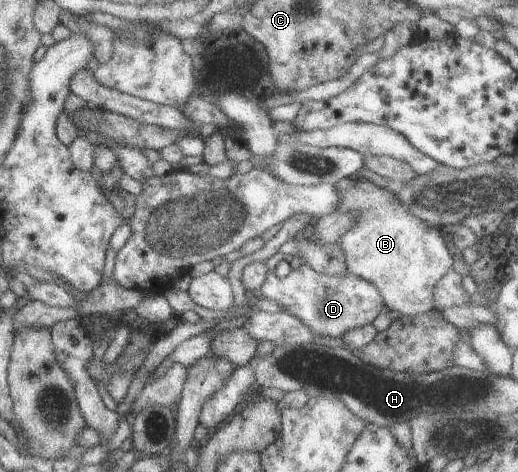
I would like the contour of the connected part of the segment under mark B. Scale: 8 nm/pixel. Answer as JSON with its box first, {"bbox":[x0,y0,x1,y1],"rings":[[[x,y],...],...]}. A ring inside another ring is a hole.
{"bbox":[334,179,452,317],"rings":[[[339,179],[334,185],[340,197],[334,212],[356,217],[354,225],[334,241],[344,253],[346,270],[376,287],[383,299],[383,309],[404,317],[419,316],[433,309],[434,286],[452,265],[439,228],[414,217],[408,207],[394,199],[394,192],[370,181]]]}

